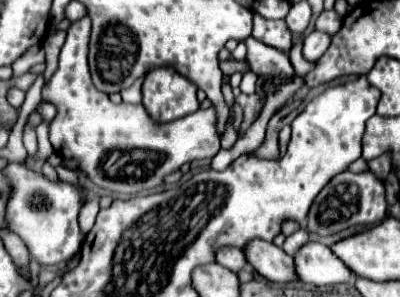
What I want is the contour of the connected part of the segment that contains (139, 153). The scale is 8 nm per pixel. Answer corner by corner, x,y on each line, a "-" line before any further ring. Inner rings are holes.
82,17
68,29
66,43
60,51
58,71
42,89
44,101
58,107
54,121
50,123
50,143
58,155
78,163
78,173
90,179
96,187
120,193
136,195
146,189
154,189
164,183
164,177
178,171
184,163
194,159
208,159
220,151
220,135
216,129
216,109
204,109
180,119
158,125
150,119
144,105
112,103
108,95
92,85
88,71
88,43
92,21

